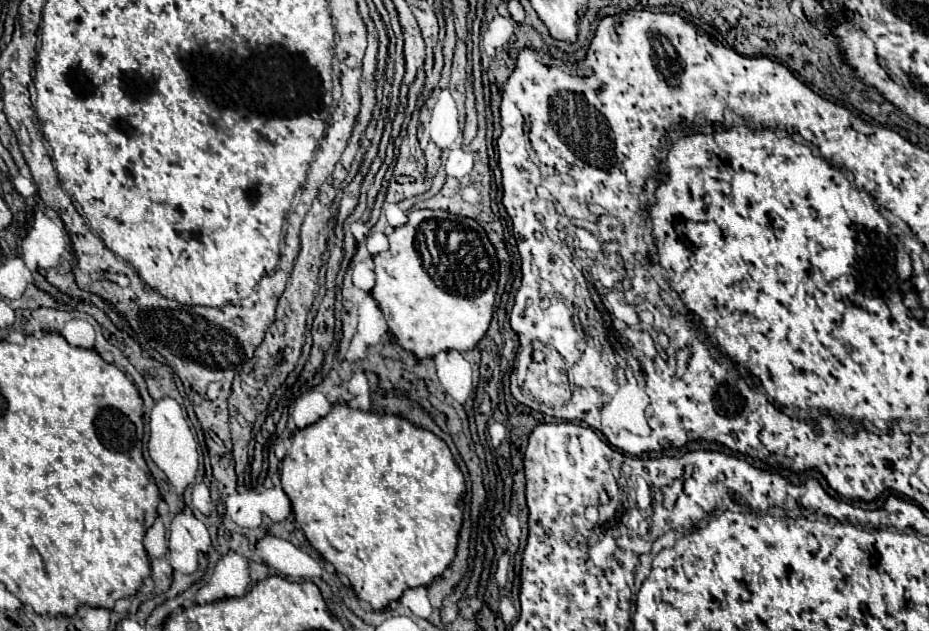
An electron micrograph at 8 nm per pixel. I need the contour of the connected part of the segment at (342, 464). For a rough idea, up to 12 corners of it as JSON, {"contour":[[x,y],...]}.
{"contour":[[337,405],[279,477],[375,611],[451,565],[443,439]]}

